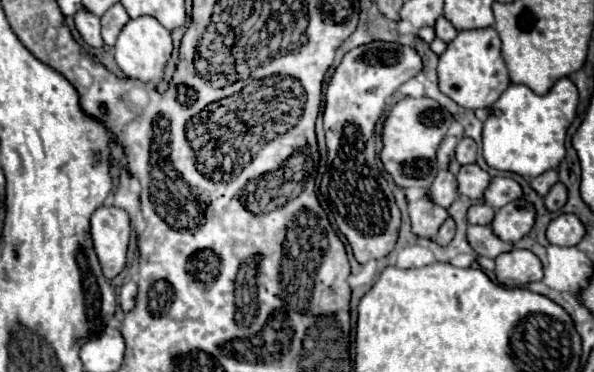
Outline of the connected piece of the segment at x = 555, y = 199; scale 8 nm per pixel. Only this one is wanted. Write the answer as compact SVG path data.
M556 183L556 185L548 191L548 195L544 197L544 205L546 205L546 209L552 211L552 213L562 211L562 207L566 205L566 187L564 187L562 183Z

